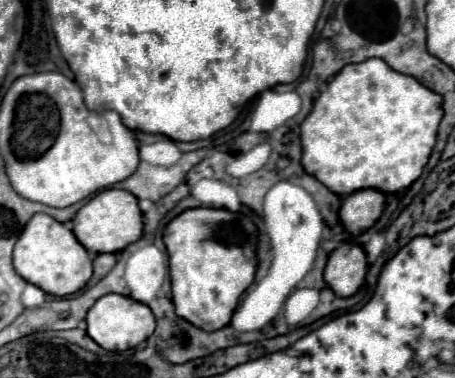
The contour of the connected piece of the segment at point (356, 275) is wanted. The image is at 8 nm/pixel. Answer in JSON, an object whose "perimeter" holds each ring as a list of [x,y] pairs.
{"perimeter":[[[342,245],[328,257],[324,281],[338,297],[350,297],[362,287],[366,269],[364,251],[358,245]]]}

